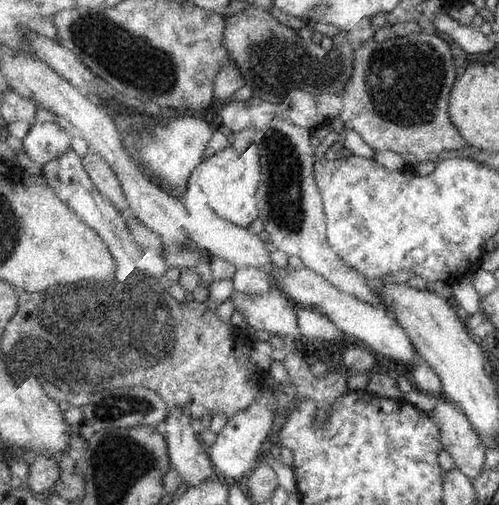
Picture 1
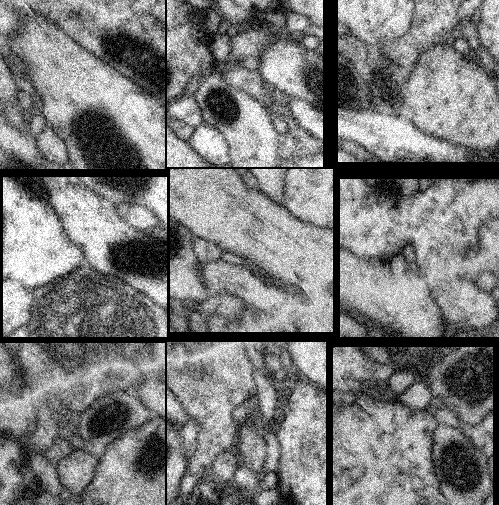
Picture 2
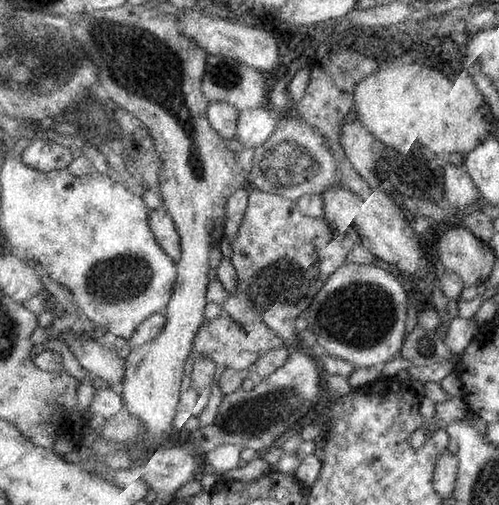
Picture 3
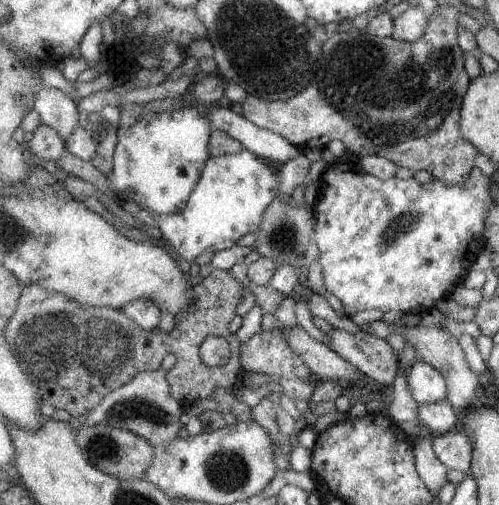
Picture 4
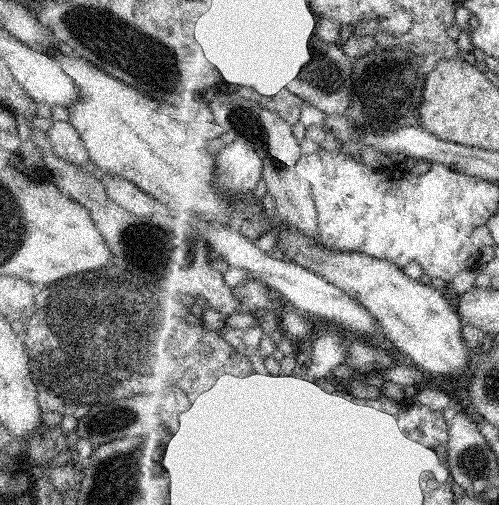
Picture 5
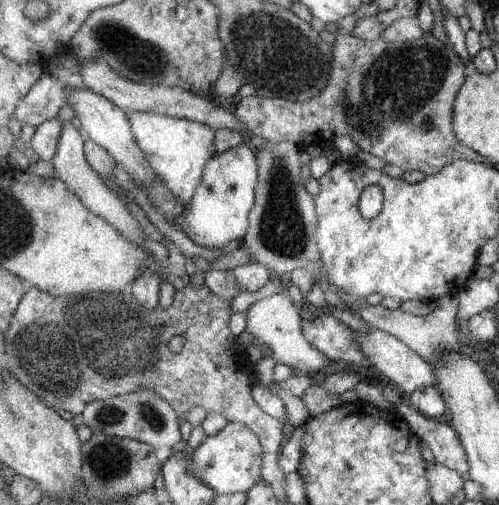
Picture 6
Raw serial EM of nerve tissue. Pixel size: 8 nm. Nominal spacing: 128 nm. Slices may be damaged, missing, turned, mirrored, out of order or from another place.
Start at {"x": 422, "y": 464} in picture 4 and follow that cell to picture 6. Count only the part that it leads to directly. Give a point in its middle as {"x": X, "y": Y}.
{"x": 445, "y": 484}

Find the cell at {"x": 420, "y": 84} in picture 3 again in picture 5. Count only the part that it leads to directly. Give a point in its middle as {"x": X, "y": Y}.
{"x": 461, "y": 105}

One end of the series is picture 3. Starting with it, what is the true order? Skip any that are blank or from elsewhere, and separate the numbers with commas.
3, 2, 5, 1, 6, 4

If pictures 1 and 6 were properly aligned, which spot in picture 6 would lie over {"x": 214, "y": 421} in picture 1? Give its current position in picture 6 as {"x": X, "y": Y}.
{"x": 206, "y": 428}

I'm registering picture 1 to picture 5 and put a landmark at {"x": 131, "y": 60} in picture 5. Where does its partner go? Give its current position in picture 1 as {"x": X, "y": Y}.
{"x": 133, "y": 66}

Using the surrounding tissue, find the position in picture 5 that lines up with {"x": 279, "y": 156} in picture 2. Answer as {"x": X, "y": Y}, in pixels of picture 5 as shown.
{"x": 292, "y": 156}

